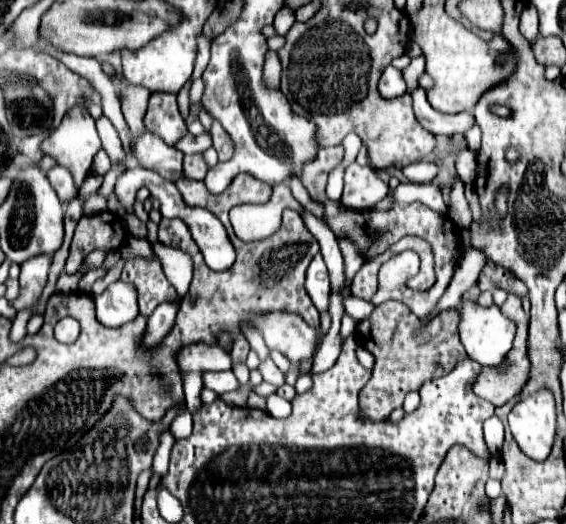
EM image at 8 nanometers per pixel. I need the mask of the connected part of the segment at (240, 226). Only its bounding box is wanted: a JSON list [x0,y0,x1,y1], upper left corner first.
[229,185,305,241]

